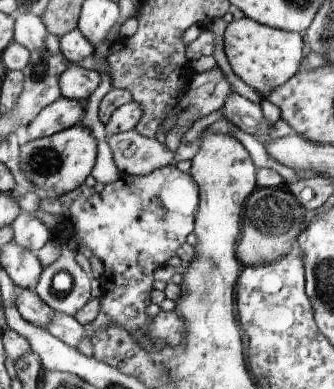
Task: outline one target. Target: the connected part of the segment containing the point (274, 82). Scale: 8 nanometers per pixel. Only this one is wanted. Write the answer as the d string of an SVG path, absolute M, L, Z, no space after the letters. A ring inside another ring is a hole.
M249 17L233 19L224 32L224 50L233 72L261 96L273 92L297 74L303 60L301 34L262 25Z

